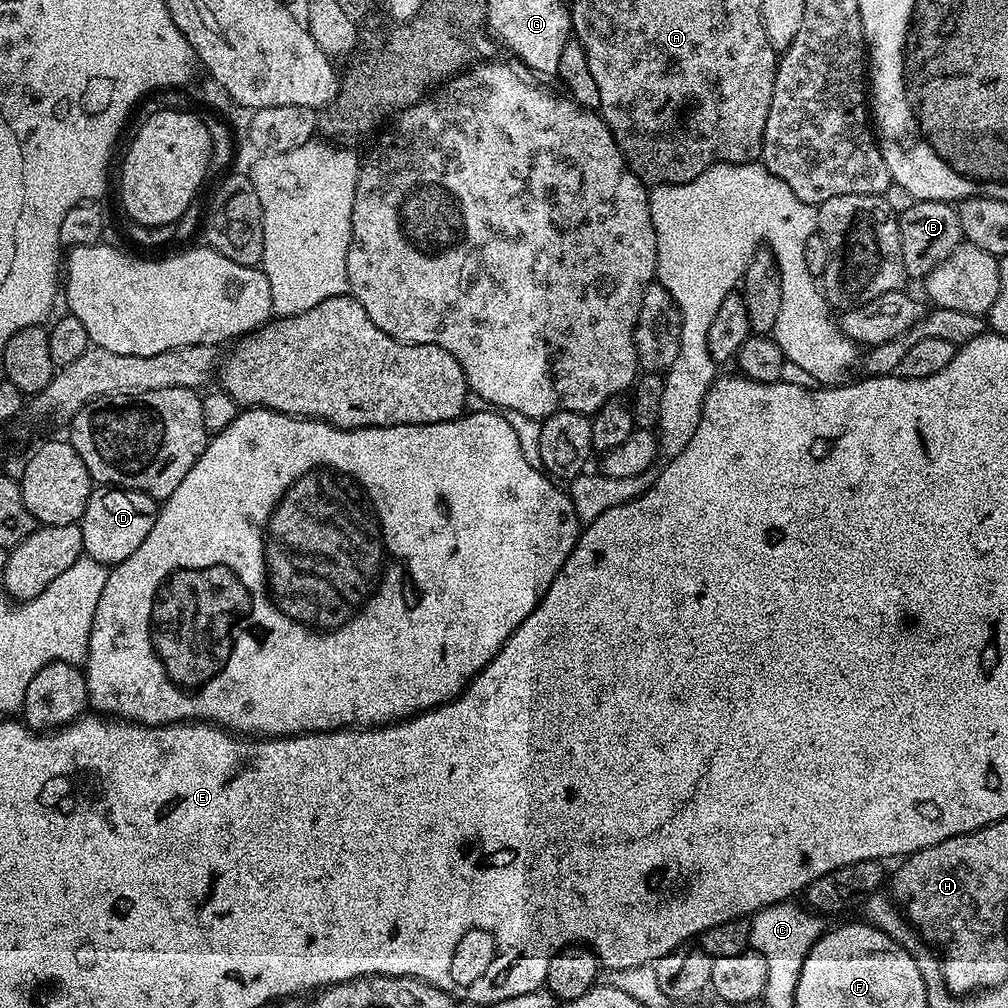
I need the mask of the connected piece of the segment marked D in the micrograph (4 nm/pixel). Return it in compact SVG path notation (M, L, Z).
M115 486L93 487L84 517L78 522L84 555L105 566L122 563L138 550L138 546L142 546L142 542L146 542L146 534L150 534L150 526L154 526L157 511L158 501L144 492Z

